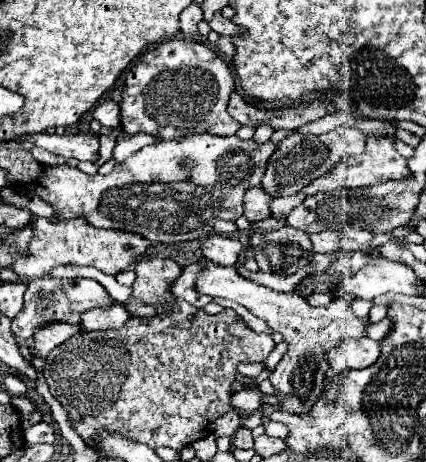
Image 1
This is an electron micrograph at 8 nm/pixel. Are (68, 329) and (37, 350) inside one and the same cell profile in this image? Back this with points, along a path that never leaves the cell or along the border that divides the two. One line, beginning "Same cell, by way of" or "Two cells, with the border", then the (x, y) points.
Same cell, by way of (50, 337)

